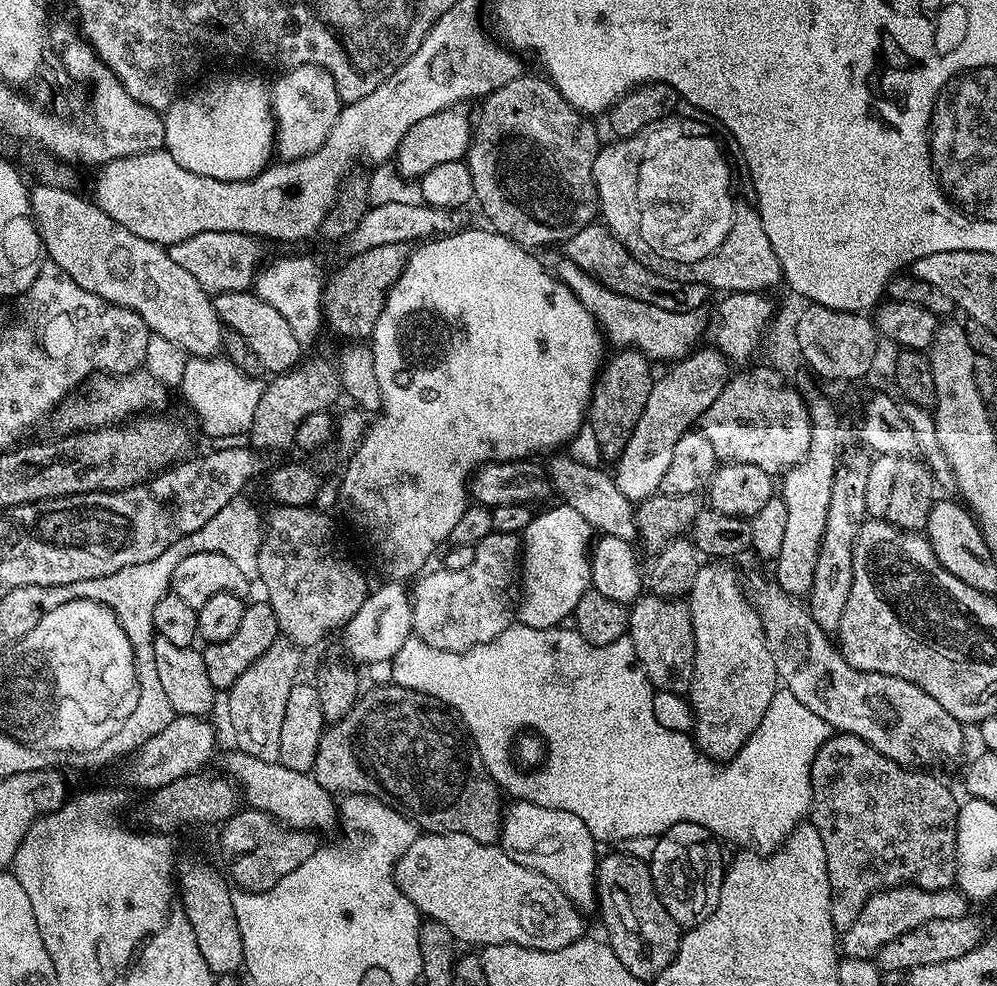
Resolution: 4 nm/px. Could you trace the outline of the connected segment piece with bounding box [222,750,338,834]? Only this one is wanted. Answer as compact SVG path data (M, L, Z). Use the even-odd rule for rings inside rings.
M232 750L225 758L222 772L234 781L247 807L257 808L281 825L323 834L335 826L336 816L338 820L338 804L332 801L335 800L333 793L318 786L318 782L308 772L295 772L277 761L254 758L239 750Z

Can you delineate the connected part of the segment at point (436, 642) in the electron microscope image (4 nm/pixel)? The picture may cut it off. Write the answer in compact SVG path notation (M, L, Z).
M491 531L474 547L476 553L470 566L465 566L462 570L440 566L437 567L437 572L425 571L411 585L411 631L415 639L429 644L439 652L464 652L479 644L489 644L491 640L498 638L498 634L502 634L502 630L514 623L512 587L515 584L517 587L518 584L518 561L522 556L521 537Z

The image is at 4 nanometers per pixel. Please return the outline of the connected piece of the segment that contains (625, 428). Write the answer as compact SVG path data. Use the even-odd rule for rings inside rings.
M620 350L616 357L609 359L603 365L602 371L596 381L596 387L592 394L592 403L588 405L588 415L586 417L587 427L592 427L592 436L596 439L596 448L605 456L609 462L619 460L622 450L626 450L626 442L646 406L646 398L650 398L650 390L654 383L652 376L653 365L643 352L635 350Z

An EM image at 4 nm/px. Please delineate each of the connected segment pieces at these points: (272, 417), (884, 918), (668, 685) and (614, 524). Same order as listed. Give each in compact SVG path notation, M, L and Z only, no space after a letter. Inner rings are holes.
M308 360L292 369L271 377L264 385L250 429L251 447L268 452L280 452L296 443L296 428L310 414L331 409L336 395L341 395L340 374L335 363L328 360Z
M915 886L885 888L876 892L862 906L858 918L854 918L854 926L842 933L842 952L845 957L853 960L867 960L875 957L876 951L886 942L894 942L902 934L922 926L926 922L934 922L942 918L958 918L965 915L966 901L964 895L955 887L943 888L931 892Z
M644 594L627 611L627 639L631 640L636 660L644 667L653 689L657 692L687 693L694 662L694 632L687 603L680 598Z
M564 454L553 455L553 460L546 464L546 475L551 491L555 495L557 492L567 507L578 510L578 514L582 514L582 518L586 518L588 525L597 533L629 542L635 541L638 536L636 509L633 501L628 500L626 494L622 494L622 490L618 490L615 479L592 464L583 464L572 456L560 455Z

